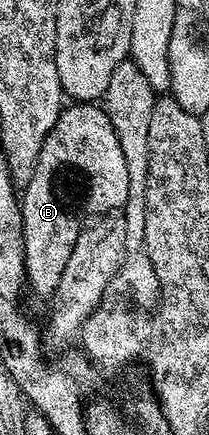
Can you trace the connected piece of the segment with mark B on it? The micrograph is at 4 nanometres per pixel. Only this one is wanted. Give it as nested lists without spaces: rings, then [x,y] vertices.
[[[95,103],[68,104],[59,114],[57,123],[53,123],[41,147],[41,155],[37,155],[37,167],[33,167],[29,183],[21,189],[19,210],[23,216],[25,281],[30,292],[32,289],[39,297],[52,298],[77,237],[89,219],[122,210],[127,204],[128,195],[129,171],[125,167],[125,155],[121,155],[121,143],[117,143],[117,131],[113,131],[113,123],[109,123],[107,110]]]

